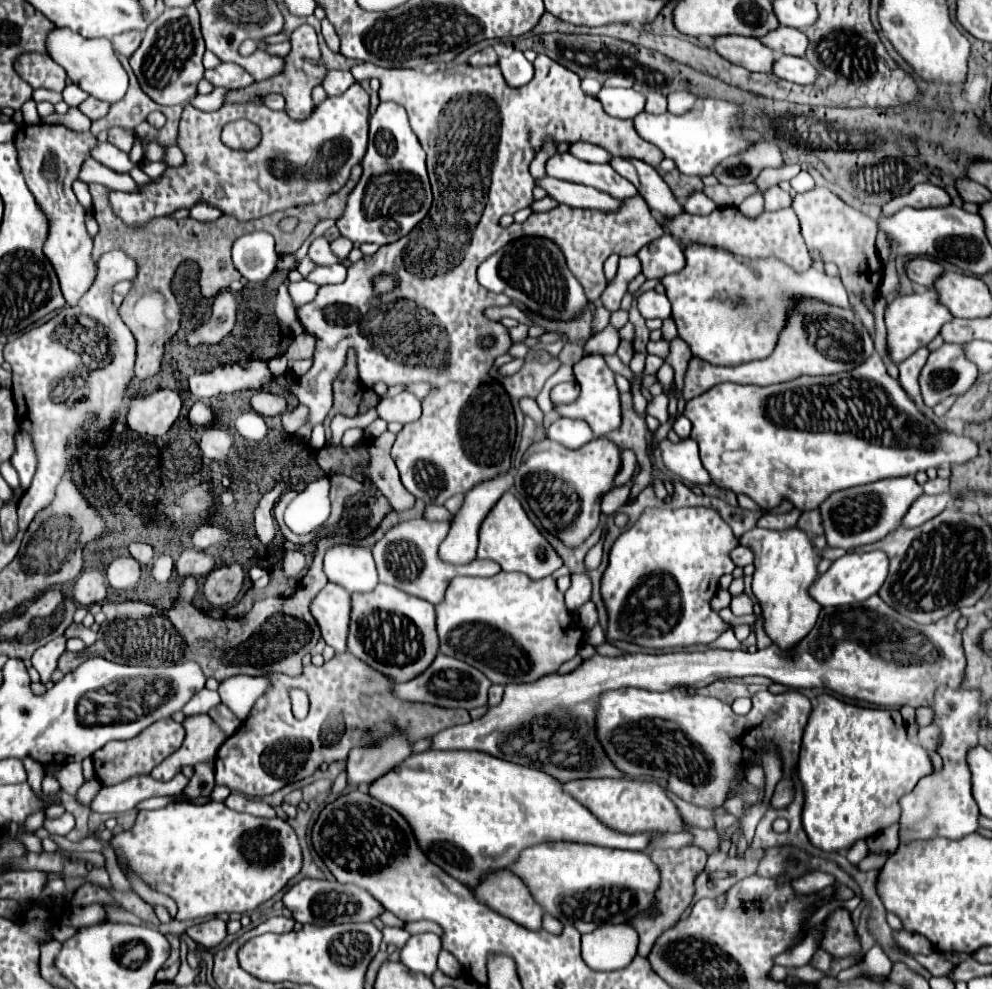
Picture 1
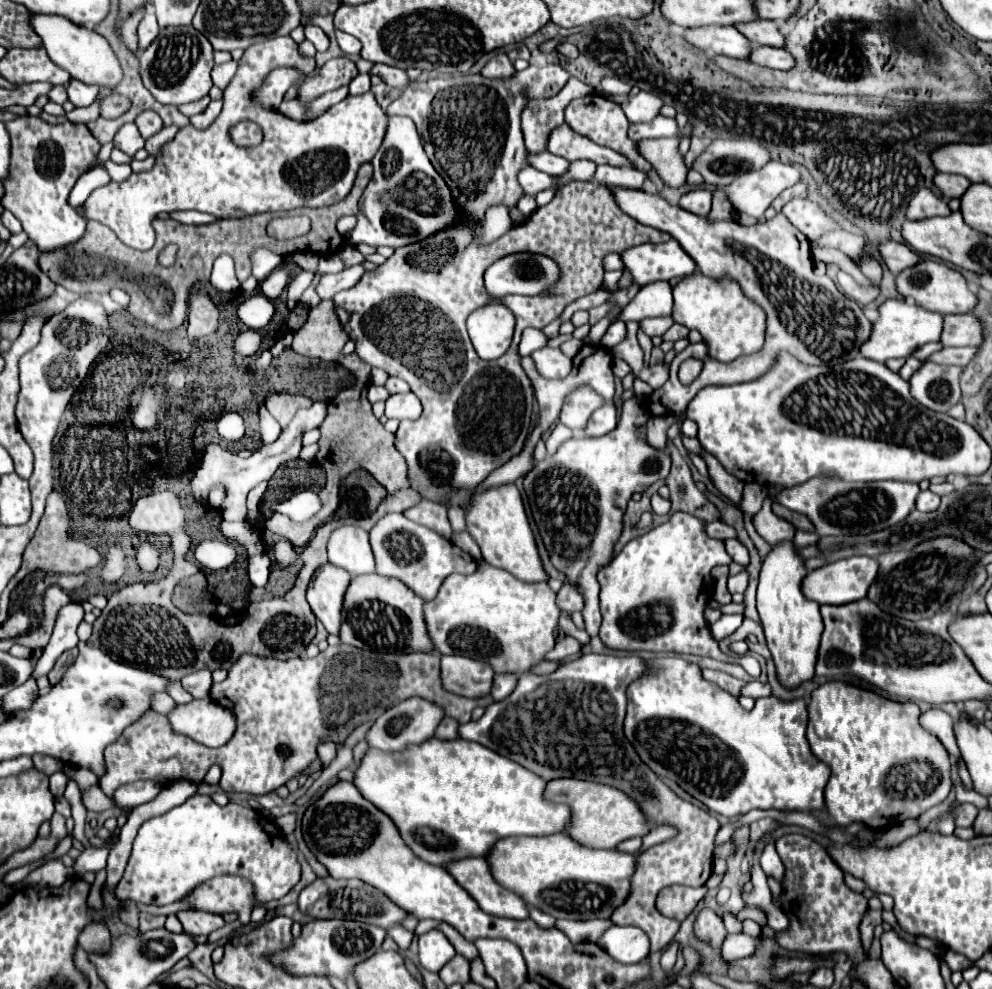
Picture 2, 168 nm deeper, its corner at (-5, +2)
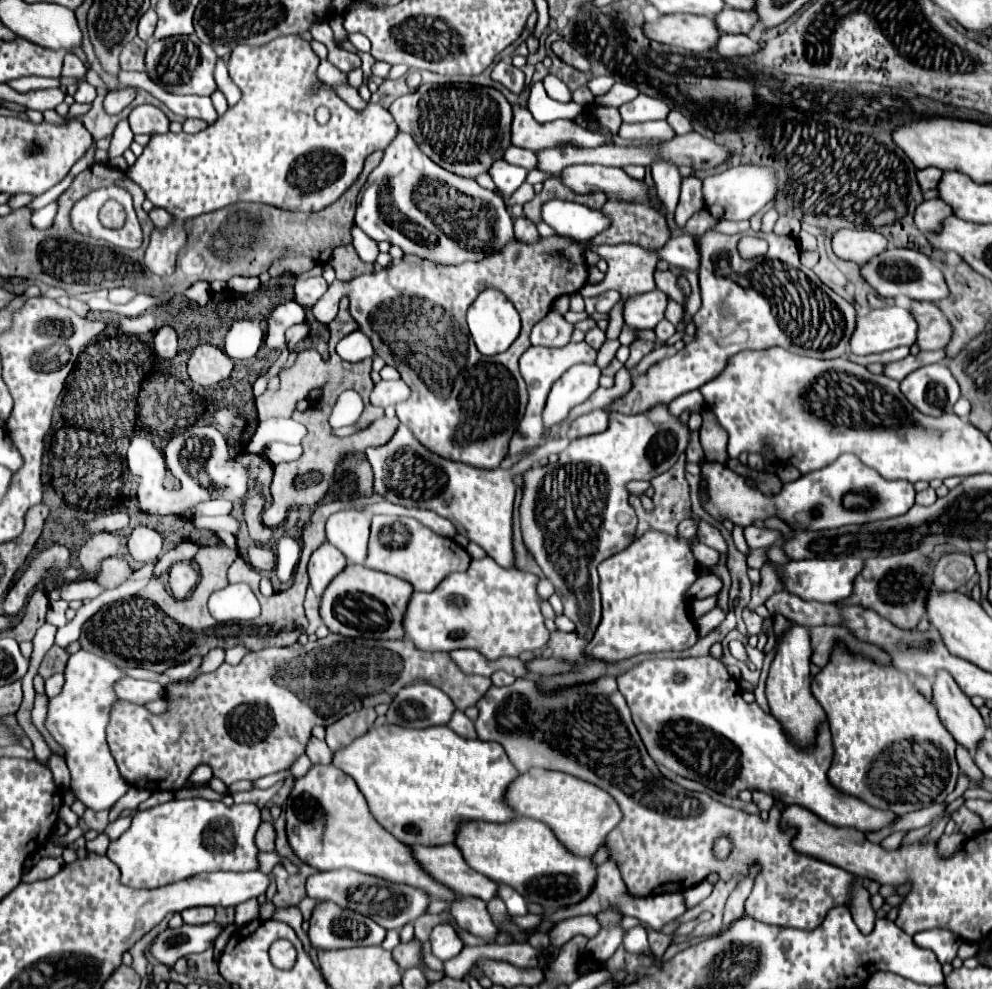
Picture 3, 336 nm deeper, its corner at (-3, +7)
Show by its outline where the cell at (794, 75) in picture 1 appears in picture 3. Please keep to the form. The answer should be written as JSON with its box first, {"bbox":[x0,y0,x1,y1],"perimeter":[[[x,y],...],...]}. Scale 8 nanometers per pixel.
{"bbox":[714,33,760,57],"perimeter":[[[722,33],[716,47],[714,47],[722,57],[738,57],[738,55],[754,55],[760,45],[756,41],[752,41],[748,35],[728,35]]]}

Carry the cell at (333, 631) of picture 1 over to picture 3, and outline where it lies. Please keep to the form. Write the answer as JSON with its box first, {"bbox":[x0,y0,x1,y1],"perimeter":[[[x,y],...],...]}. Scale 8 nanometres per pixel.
{"bbox":[308,541,346,597],"perimeter":[[[328,541],[322,543],[312,553],[308,563],[308,575],[310,575],[310,585],[314,587],[316,597],[322,597],[326,583],[330,583],[330,579],[334,579],[334,575],[338,575],[344,567],[346,567],[346,557]]]}

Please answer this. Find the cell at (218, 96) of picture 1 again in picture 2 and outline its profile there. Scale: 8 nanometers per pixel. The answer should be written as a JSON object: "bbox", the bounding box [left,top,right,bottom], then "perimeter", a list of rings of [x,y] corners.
{"bbox":[178,96,210,116],"perimeter":[[[204,96],[202,100],[196,100],[196,102],[190,102],[190,104],[182,104],[182,106],[178,106],[178,110],[180,110],[182,114],[186,114],[186,116],[194,116],[194,114],[200,114],[200,112],[208,106],[208,102],[210,102],[210,98]]]}

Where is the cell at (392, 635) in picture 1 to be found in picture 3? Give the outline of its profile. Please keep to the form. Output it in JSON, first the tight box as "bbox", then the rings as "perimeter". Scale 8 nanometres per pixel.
{"bbox":[320,565,412,639],"perimeter":[[[346,565],[320,599],[320,617],[332,633],[344,637],[368,637],[368,639],[402,639],[402,615],[412,595],[412,585],[394,575],[368,569],[364,565]]]}

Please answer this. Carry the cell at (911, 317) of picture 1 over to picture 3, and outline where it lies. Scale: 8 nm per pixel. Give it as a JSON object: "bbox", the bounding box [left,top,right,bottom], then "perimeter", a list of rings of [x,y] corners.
{"bbox":[850,309,918,355],"perimeter":[[[874,309],[868,315],[856,319],[850,351],[856,355],[872,355],[896,349],[900,345],[914,345],[916,329],[918,325],[914,323],[914,317],[908,309]]]}

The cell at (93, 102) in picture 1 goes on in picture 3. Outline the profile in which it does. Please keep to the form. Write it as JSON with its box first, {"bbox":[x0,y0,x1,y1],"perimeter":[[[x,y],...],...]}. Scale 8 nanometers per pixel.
{"bbox":[104,87,138,115],"perimeter":[[[126,87],[120,91],[108,91],[108,95],[104,99],[106,113],[110,113],[110,115],[120,113],[124,107],[128,107],[134,101],[136,93],[138,93],[138,89],[134,89],[134,87]]]}

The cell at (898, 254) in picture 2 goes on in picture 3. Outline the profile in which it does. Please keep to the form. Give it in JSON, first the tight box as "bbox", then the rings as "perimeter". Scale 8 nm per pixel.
{"bbox":[832,229,886,265],"perimeter":[[[838,229],[832,233],[832,251],[858,265],[886,249],[886,237],[872,229]]]}

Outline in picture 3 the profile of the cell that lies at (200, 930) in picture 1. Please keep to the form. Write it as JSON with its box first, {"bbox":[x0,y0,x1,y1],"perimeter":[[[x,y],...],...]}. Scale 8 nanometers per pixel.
{"bbox":[180,907,214,925],"perimeter":[[[194,907],[194,909],[186,909],[180,913],[184,923],[188,925],[202,925],[202,923],[210,923],[214,921],[214,907]]]}

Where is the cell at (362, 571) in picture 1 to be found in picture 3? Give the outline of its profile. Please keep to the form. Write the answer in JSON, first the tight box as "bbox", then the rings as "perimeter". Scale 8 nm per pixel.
{"bbox":[326,509,370,563],"perimeter":[[[356,509],[332,513],[326,525],[328,543],[344,551],[348,563],[364,563],[370,533],[370,517]]]}

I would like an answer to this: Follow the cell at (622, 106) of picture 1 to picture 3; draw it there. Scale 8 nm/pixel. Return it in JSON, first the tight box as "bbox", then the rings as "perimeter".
{"bbox":[620,95,670,123],"perimeter":[[[638,95],[634,101],[624,103],[620,107],[622,121],[630,121],[630,123],[666,119],[668,113],[670,113],[670,107],[666,107],[666,103],[662,103],[660,99],[650,99],[648,95]]]}

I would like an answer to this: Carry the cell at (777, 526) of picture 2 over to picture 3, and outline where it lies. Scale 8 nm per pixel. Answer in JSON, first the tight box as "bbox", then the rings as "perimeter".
{"bbox":[744,525,780,549],"perimeter":[[[754,525],[744,529],[744,537],[750,549],[758,549],[758,547],[768,547],[772,543],[776,543],[780,539],[780,533],[774,529],[758,529]]]}

